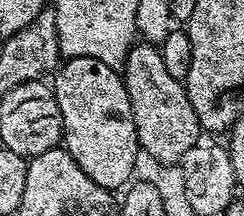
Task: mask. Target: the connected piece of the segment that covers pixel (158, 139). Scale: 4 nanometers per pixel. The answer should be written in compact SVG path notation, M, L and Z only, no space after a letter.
M146 42L134 43L130 49L123 65L123 79L131 102L131 114L135 118L140 151L151 154L159 163L176 165L203 136L184 83L171 78L163 64L160 47Z

